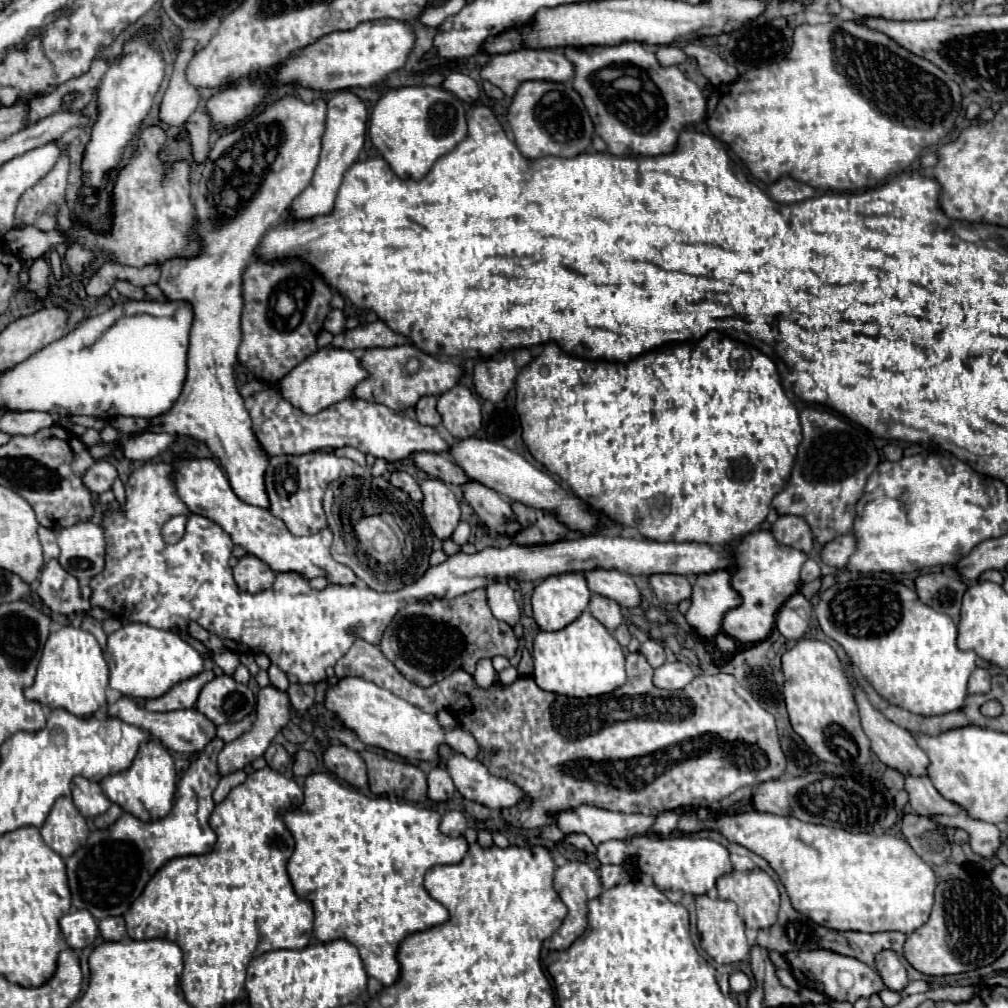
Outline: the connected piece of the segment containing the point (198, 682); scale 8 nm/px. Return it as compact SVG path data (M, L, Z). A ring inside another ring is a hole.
M203 670L201 674L183 680L179 684L175 684L167 694L163 694L161 698L155 700L147 700L143 702L143 706L151 712L171 712L171 710L185 710L185 708L195 708L197 704L197 696L201 692L201 688L213 680L215 674L211 670Z

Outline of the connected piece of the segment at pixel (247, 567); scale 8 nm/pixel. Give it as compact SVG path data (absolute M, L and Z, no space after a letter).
M247 554L247 556L239 558L237 566L233 568L233 576L241 590L255 594L255 592L263 592L263 590L271 588L277 574L259 558Z

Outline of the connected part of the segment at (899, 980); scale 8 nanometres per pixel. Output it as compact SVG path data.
M889 964L889 968L877 968L877 972L881 974L885 986L889 990L903 990L907 986L907 974L903 964Z

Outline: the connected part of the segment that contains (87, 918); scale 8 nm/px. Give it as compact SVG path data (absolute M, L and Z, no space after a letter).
M75 910L59 920L63 938L69 948L83 950L97 938L97 922L89 910Z

